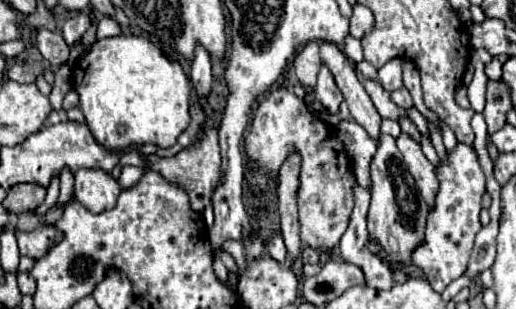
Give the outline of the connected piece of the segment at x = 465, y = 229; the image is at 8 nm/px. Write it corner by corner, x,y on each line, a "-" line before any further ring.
458,143
456,149
448,153
448,163
440,163
436,167
436,175
440,181
440,193
436,207
428,215
426,243
422,243
418,251
414,251
412,263
422,267
432,289
436,293
442,293
454,279
458,279
466,271
474,247
474,237
482,229
480,201
486,189
486,179
474,149
466,147
464,143

